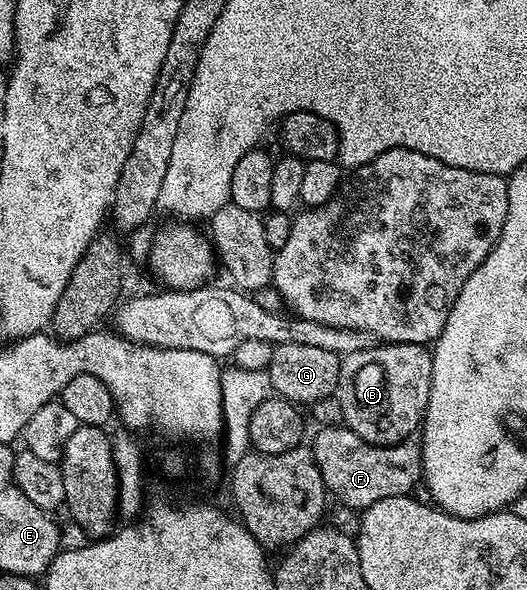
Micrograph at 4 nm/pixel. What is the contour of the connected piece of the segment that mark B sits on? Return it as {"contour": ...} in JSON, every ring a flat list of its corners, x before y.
{"contour":[[380,342,343,357,334,393,340,399,343,423,371,444,400,444,415,437,424,423,431,377,432,353,423,344]]}

